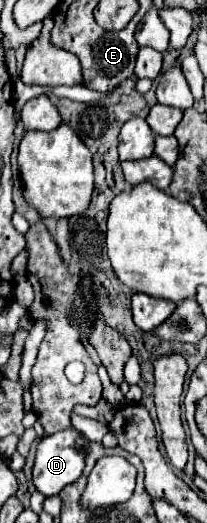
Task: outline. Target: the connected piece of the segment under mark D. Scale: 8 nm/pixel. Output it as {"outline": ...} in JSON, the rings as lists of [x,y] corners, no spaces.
{"outline":[[[68,428],[68,430],[60,430],[52,436],[44,436],[42,442],[38,444],[36,462],[34,462],[34,486],[36,486],[36,490],[42,492],[44,496],[54,496],[64,486],[76,482],[76,478],[80,478],[82,470],[84,470],[84,458],[86,458],[84,446],[86,446],[86,438],[76,428]]]}

